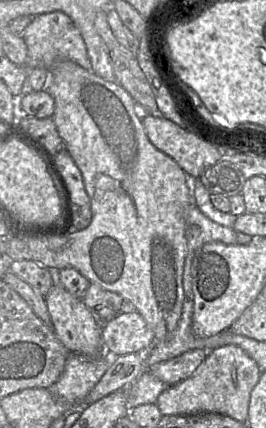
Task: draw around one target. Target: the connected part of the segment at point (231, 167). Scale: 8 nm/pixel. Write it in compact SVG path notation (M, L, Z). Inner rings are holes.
M220 160L207 168L199 180L210 194L231 197L241 193L246 179L235 164Z

